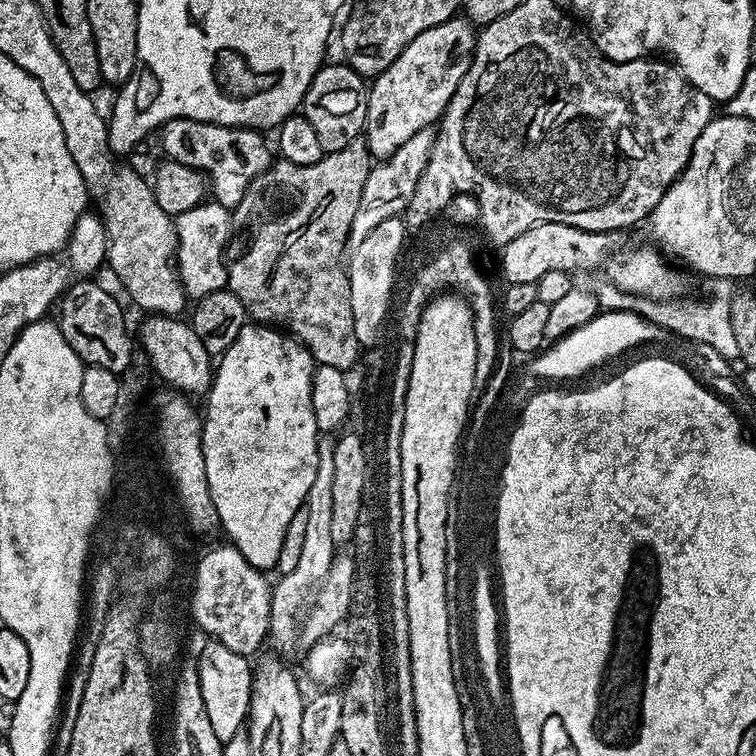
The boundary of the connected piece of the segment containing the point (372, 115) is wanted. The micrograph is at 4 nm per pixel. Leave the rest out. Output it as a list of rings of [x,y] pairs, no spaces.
[[[453,18],[430,30],[422,30],[422,34],[371,81],[363,135],[377,161],[392,156],[404,142],[410,142],[418,130],[432,128],[444,115],[450,98],[454,98],[454,90],[458,90],[458,82],[462,82],[470,66],[477,35],[477,29],[467,18]]]

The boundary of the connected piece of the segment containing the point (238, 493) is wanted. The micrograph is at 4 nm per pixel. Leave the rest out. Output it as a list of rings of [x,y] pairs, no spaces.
[[[259,322],[245,324],[234,344],[219,357],[214,368],[212,387],[206,393],[208,409],[202,412],[202,454],[206,462],[206,482],[210,486],[210,498],[214,502],[214,510],[218,510],[220,527],[223,535],[228,535],[231,547],[236,548],[250,562],[250,566],[261,570],[276,568],[278,554],[282,550],[282,538],[286,538],[286,526],[290,526],[290,518],[299,508],[304,507],[304,500],[310,494],[310,485],[314,483],[314,474],[318,474],[318,458],[320,457],[320,441],[318,429],[314,422],[314,406],[312,405],[312,373],[314,361],[308,349],[299,340],[272,326]]]

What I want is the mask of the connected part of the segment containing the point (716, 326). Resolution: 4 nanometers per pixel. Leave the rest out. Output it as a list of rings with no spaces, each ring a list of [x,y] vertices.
[[[615,286],[607,287],[598,292],[599,303],[605,309],[639,313],[650,323],[659,325],[669,333],[677,332],[678,335],[685,336],[688,340],[696,340],[697,345],[712,340],[712,348],[718,355],[722,355],[723,352],[732,352],[734,330],[724,332],[724,328],[728,328],[730,325],[729,297],[727,295],[712,296],[705,304],[683,304],[683,299],[680,298],[673,299],[671,302],[661,302],[649,299],[647,296],[632,295]]]

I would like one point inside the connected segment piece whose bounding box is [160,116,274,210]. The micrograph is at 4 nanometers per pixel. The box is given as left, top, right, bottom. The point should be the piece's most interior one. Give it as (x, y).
(230, 158)

